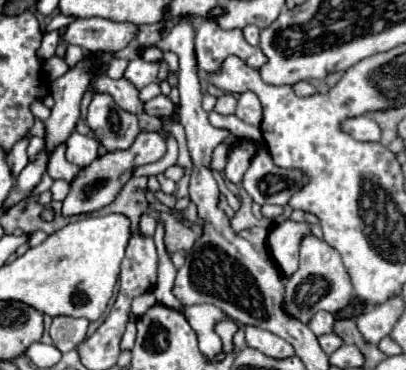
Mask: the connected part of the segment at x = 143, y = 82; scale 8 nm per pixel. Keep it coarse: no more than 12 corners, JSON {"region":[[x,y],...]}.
{"region":[[136,58],[128,64],[124,78],[144,88],[156,82],[160,62]]}

